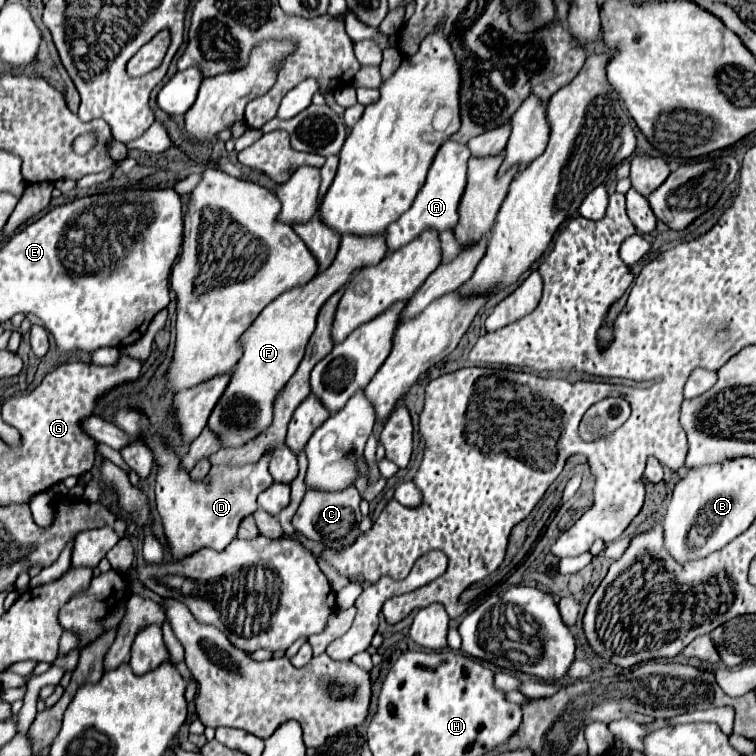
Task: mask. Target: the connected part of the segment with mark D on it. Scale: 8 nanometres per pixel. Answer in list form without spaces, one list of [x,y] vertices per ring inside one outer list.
[[[144,434],[142,442],[150,448],[154,464],[158,466],[154,488],[156,510],[160,514],[168,550],[174,562],[182,562],[200,548],[212,548],[216,552],[222,552],[236,538],[240,522],[258,510],[256,496],[274,482],[268,472],[268,456],[264,456],[264,460],[256,464],[256,468],[252,468],[252,464],[222,464],[212,466],[204,480],[192,480],[180,464],[182,456],[174,448],[170,448],[164,438],[156,434]]]

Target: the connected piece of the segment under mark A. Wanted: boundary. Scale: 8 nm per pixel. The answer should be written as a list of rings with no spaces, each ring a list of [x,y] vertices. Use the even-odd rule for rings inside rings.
[[[448,140],[442,144],[440,152],[436,154],[430,170],[428,170],[428,178],[426,184],[422,186],[422,190],[418,192],[414,204],[396,220],[388,226],[388,234],[386,234],[386,242],[390,252],[394,252],[396,248],[408,244],[410,240],[414,240],[420,232],[428,230],[428,228],[436,228],[438,232],[454,228],[458,222],[458,204],[460,198],[464,194],[466,188],[466,162],[470,158],[470,150],[464,144],[458,144],[454,140]]]

